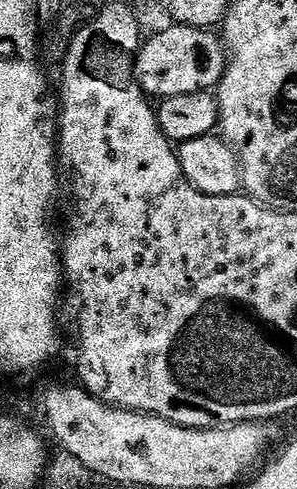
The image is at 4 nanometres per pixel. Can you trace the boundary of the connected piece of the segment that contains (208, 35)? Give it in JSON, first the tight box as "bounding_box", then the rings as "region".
{"bounding_box":[135,23,227,99],"region":[[[173,23],[170,26],[170,29],[155,34],[150,41],[148,38],[140,46],[140,52],[136,55],[135,76],[137,82],[141,84],[141,90],[145,92],[146,98],[159,97],[158,99],[166,99],[175,96],[187,96],[191,93],[209,91],[220,86],[227,64],[227,46],[224,40],[218,34],[216,37],[216,32],[207,29],[196,29],[193,25]]]}

